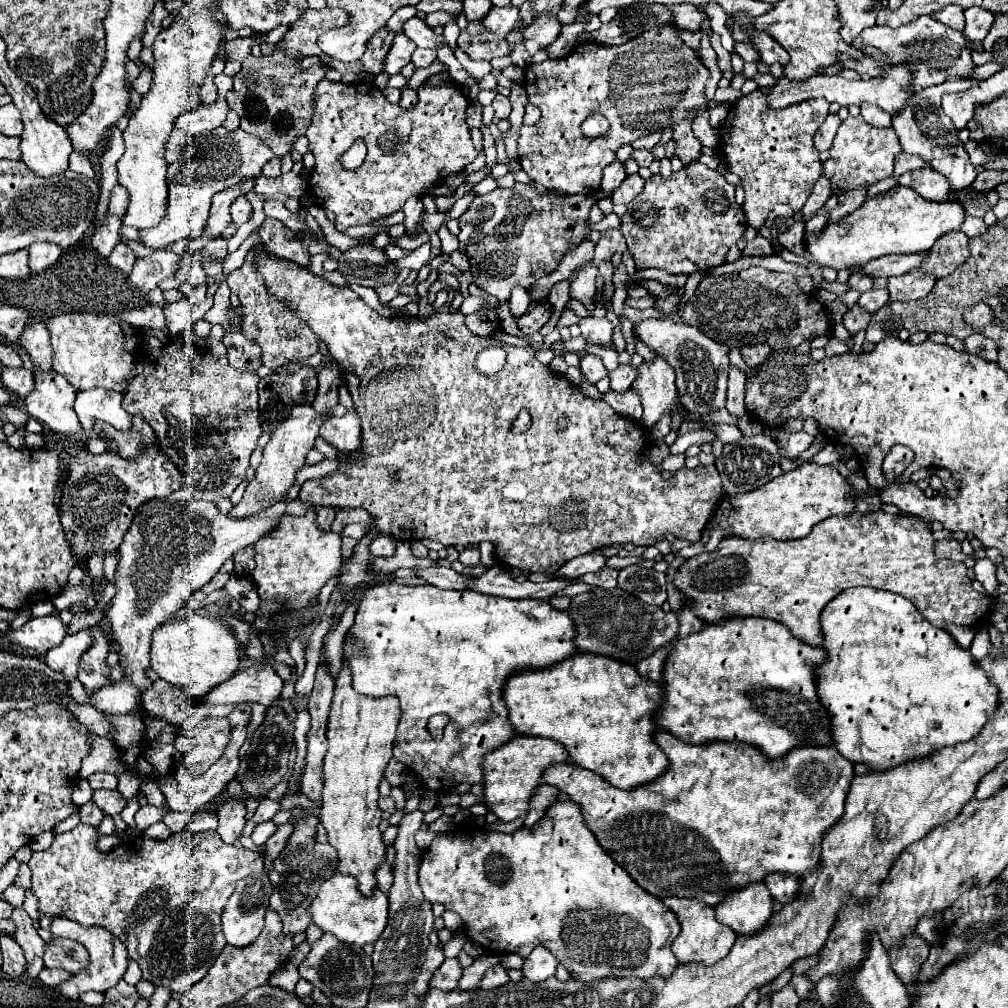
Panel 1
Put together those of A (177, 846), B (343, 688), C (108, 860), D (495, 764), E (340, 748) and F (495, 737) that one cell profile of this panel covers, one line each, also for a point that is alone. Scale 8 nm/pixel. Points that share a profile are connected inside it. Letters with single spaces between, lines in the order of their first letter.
A C
B E
D
F

